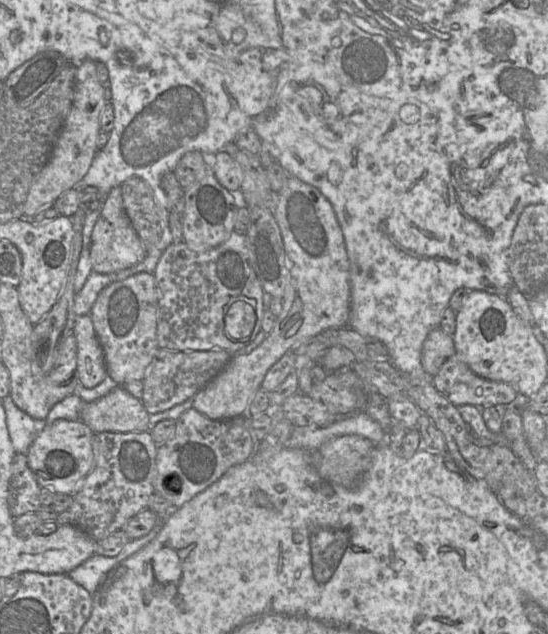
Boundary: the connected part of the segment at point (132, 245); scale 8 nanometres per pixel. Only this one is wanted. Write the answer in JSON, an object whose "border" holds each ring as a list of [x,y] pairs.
{"border":[[[116,186],[106,196],[92,236],[90,259],[92,271],[109,274],[130,268],[144,260],[146,251],[123,207],[121,187]]]}

